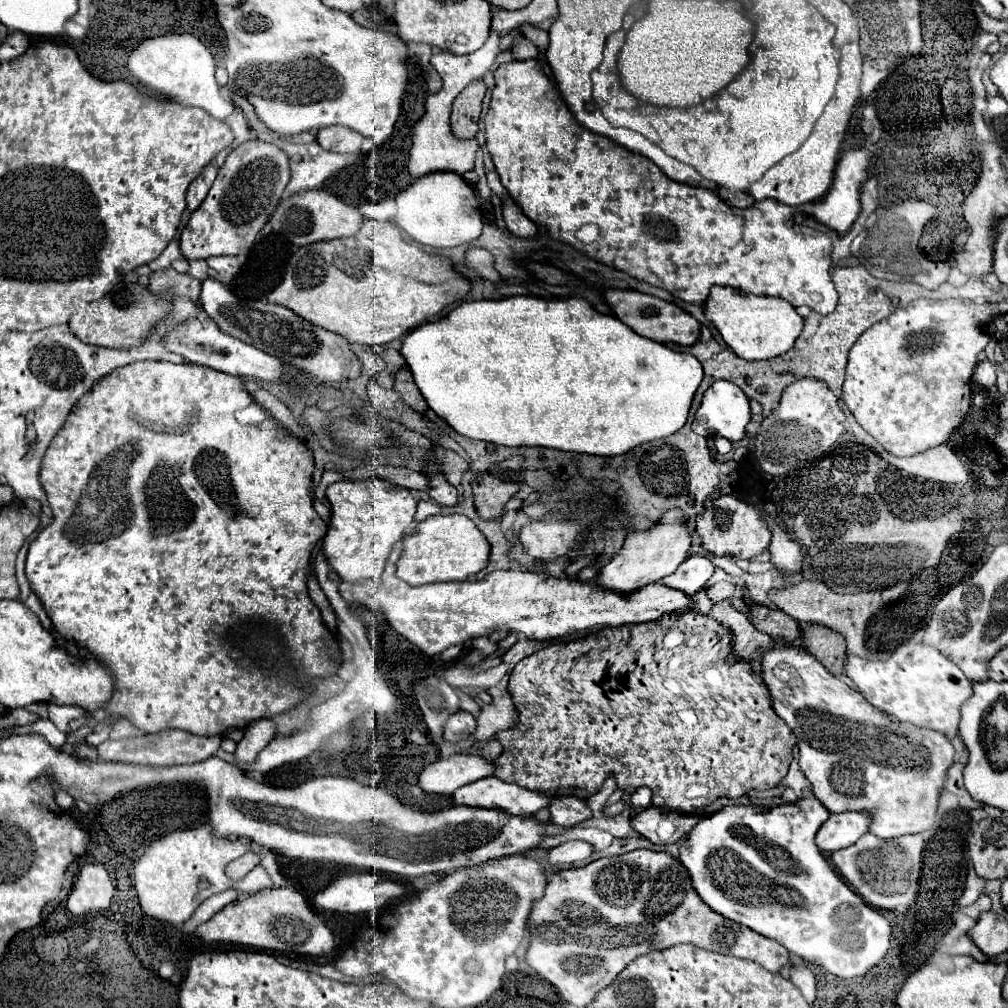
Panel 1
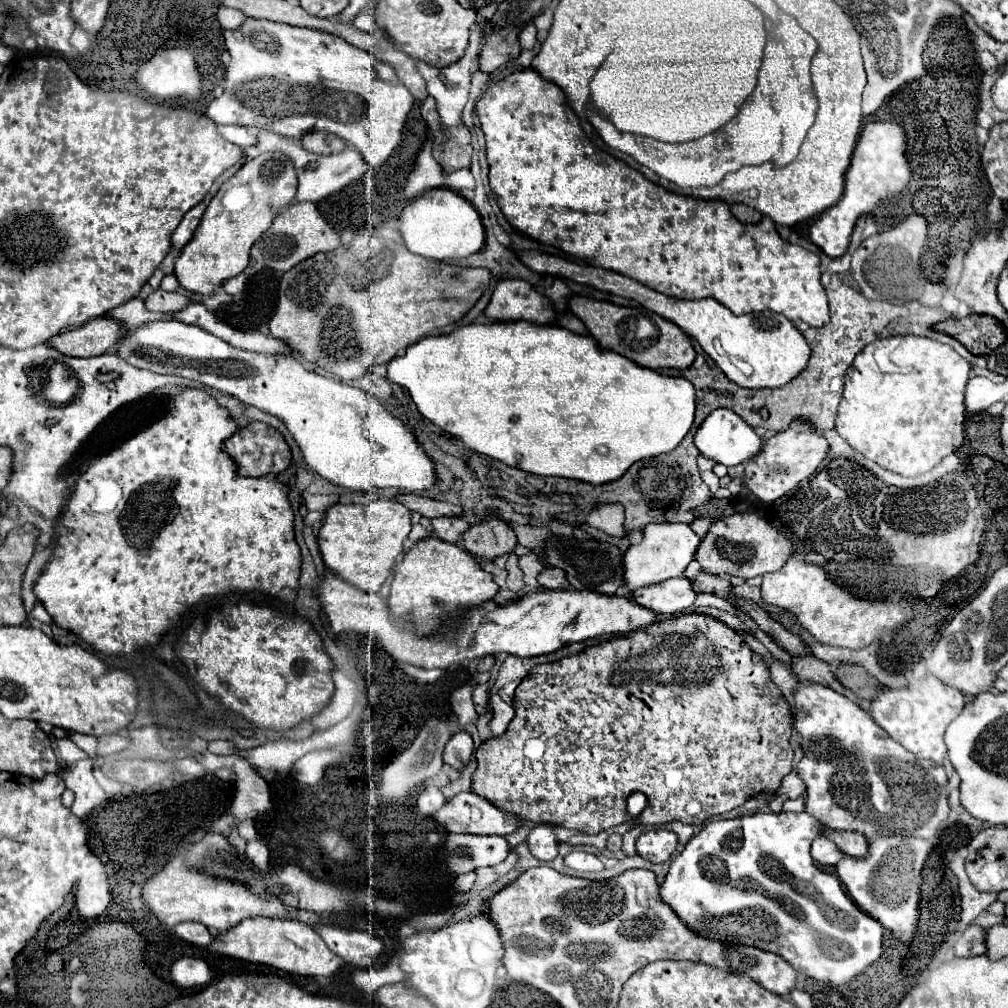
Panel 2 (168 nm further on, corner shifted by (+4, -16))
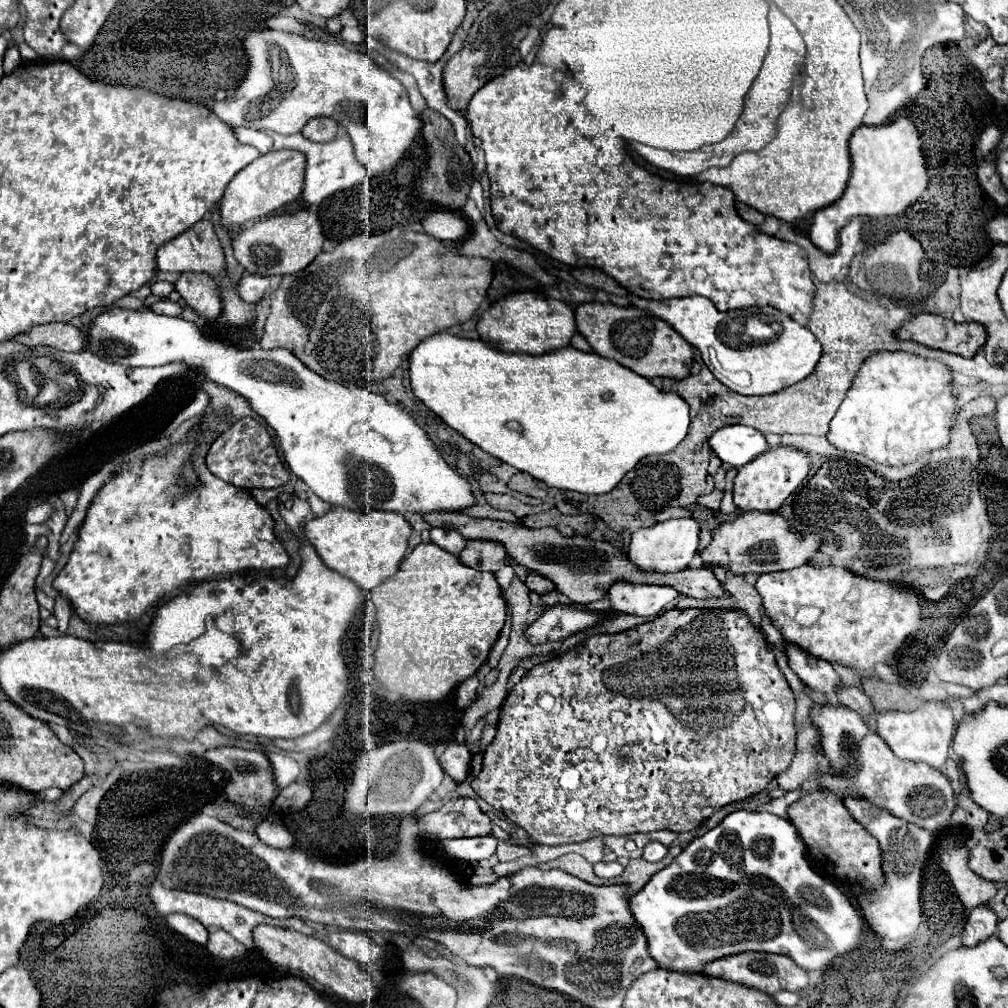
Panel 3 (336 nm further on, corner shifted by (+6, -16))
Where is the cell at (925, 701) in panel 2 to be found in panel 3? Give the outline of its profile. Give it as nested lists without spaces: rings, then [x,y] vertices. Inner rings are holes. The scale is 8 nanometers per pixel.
[[[927,702],[915,712],[883,712],[877,714],[877,734],[889,744],[889,748],[901,760],[921,760],[935,768],[941,768],[949,758],[951,748],[951,720],[953,712],[947,704]]]

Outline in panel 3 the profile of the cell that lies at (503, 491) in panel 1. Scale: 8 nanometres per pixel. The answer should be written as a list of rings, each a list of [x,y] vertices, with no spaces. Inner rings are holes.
[[[467,540],[467,546],[465,546],[465,550],[461,552],[459,558],[469,568],[485,570],[485,572],[497,572],[497,570],[501,570],[505,566],[507,552],[497,542]]]

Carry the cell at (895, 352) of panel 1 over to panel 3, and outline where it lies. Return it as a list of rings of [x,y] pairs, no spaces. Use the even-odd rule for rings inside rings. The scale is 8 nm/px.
[[[877,352],[859,368],[853,386],[829,424],[827,440],[837,450],[863,454],[879,464],[911,464],[947,446],[955,406],[951,388],[951,372],[937,360],[907,352]]]

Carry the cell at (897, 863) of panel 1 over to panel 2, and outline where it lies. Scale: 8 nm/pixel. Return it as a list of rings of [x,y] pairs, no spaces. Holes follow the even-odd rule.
[[[889,836],[889,838],[875,838],[869,844],[869,854],[863,860],[855,860],[853,856],[843,856],[837,864],[837,876],[843,882],[843,886],[847,888],[847,894],[851,896],[851,900],[869,916],[873,916],[877,922],[883,924],[883,928],[891,930],[891,932],[913,932],[917,928],[919,922],[919,910],[917,910],[917,902],[919,902],[919,888],[922,883],[922,870],[931,852],[931,844],[927,840],[921,838],[907,838],[907,836]]]

